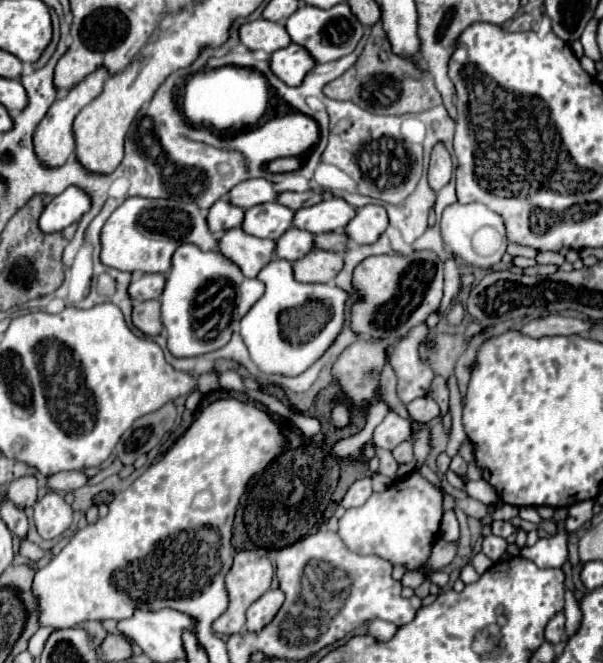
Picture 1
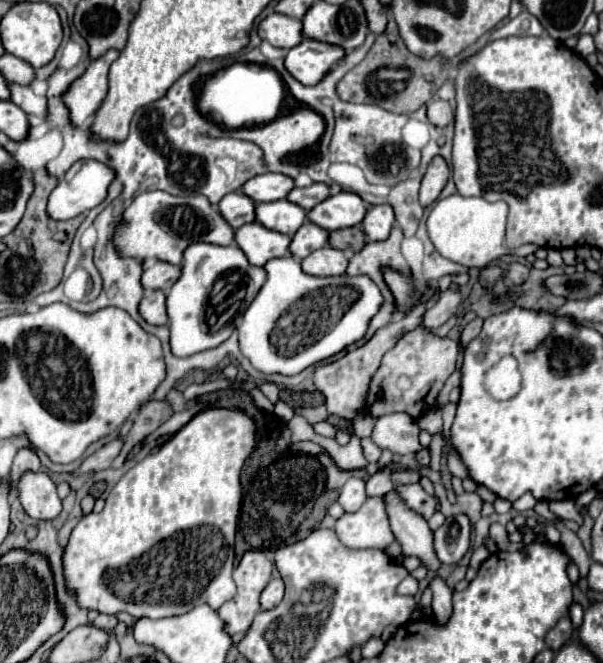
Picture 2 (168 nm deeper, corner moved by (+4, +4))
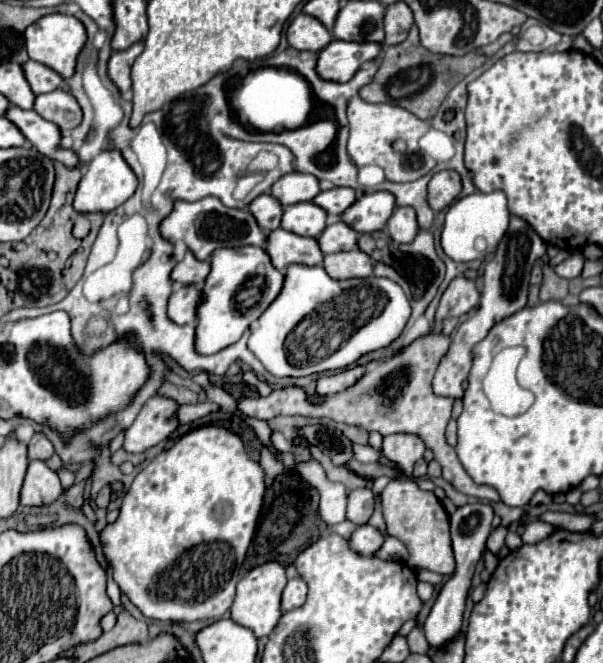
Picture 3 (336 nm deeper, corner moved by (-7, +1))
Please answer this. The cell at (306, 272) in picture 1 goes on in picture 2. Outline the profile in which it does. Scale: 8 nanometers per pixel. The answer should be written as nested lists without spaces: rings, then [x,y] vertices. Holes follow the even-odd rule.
[[[331,246],[319,248],[317,252],[311,252],[307,258],[301,260],[303,272],[311,276],[341,276],[345,274],[347,264],[349,264],[347,256]]]

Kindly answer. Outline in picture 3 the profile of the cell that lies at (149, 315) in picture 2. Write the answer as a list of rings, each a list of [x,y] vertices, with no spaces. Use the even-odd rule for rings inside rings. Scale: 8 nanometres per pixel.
[[[176,287],[170,303],[168,303],[168,315],[174,323],[196,323],[196,307],[200,305],[200,287]]]

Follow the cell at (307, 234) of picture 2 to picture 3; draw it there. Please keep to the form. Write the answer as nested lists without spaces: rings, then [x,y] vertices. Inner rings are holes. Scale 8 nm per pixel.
[[[338,221],[338,223],[328,225],[324,229],[324,233],[318,237],[318,243],[320,243],[320,249],[324,253],[338,253],[338,251],[356,249],[358,247],[358,237],[360,237],[360,233],[356,233],[344,221]]]

